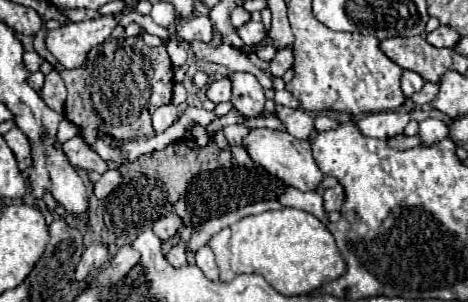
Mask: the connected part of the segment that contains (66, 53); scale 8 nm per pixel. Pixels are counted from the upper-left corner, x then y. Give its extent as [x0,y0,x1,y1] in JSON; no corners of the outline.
[45,16,115,68]

